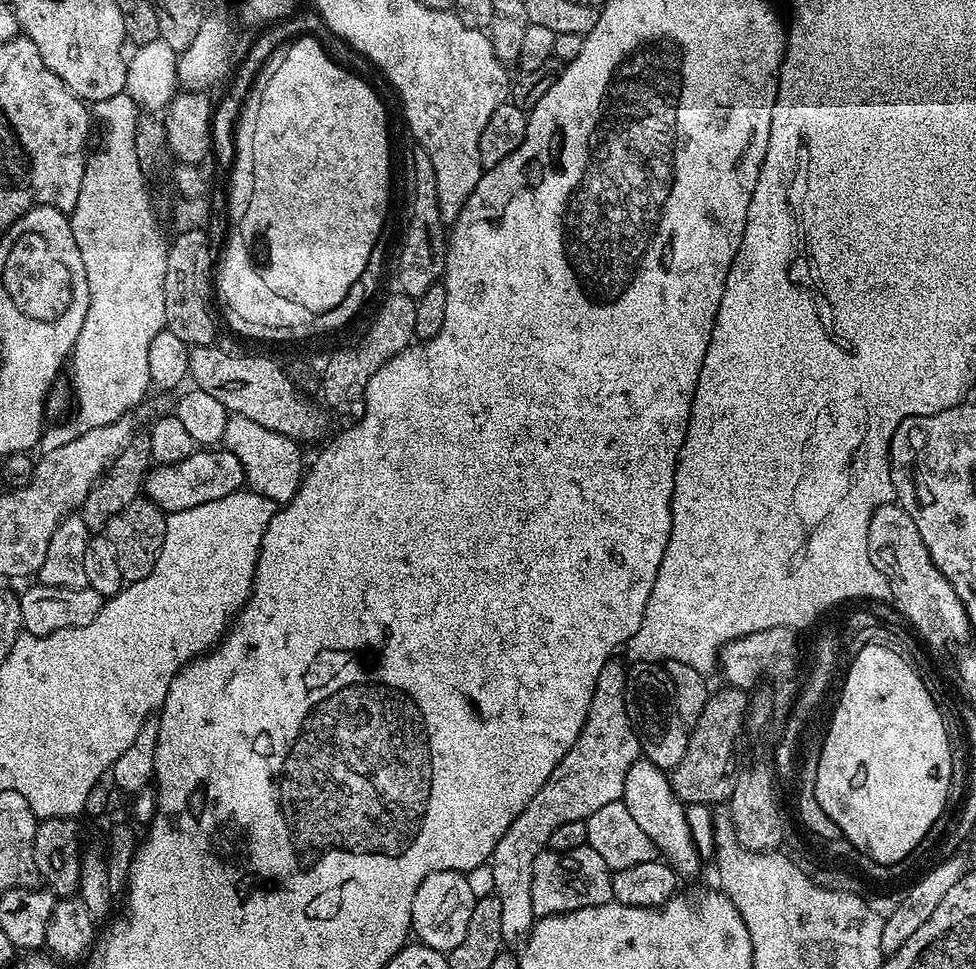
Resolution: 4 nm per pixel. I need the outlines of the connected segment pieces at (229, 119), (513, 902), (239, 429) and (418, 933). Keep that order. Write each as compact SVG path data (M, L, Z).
M276 22L271 26L265 27L263 32L247 50L240 66L233 71L232 77L229 79L230 86L228 92L221 98L220 102L216 102L211 113L211 143L218 146L218 143L228 147L231 145L236 120L240 114L243 104L251 95L251 88L258 76L258 72L263 68L264 64L269 60L270 56L277 50L278 46L283 47L290 39L297 36L311 36L320 41L320 44L326 50L328 56L335 64L341 65L343 68L351 72L355 72L365 78L371 77L374 72L374 66L360 52L353 50L345 40L340 36L333 34L328 26L322 22L316 24L288 24L292 22Z
M613 658L602 666L598 682L594 686L592 705L574 746L556 764L548 781L530 798L526 810L510 822L510 830L494 846L491 865L494 878L494 895L502 902L502 938L505 945L523 946L532 933L534 913L530 898L532 863L538 853L545 851L550 842L550 834L562 826L562 822L587 821L594 810L610 806L610 802L620 800L627 771L642 756L637 729L632 728L633 717L628 711L624 691L625 665Z
M229 415L222 444L242 464L244 483L251 491L270 498L278 506L291 502L306 471L306 460L304 464L297 441L266 430L264 426L258 426L258 422L250 422L250 418Z
M438 870L422 878L422 886L414 894L412 907L412 932L415 939L434 951L454 951L470 930L470 914L474 914L477 898L470 890L470 882L463 872Z

